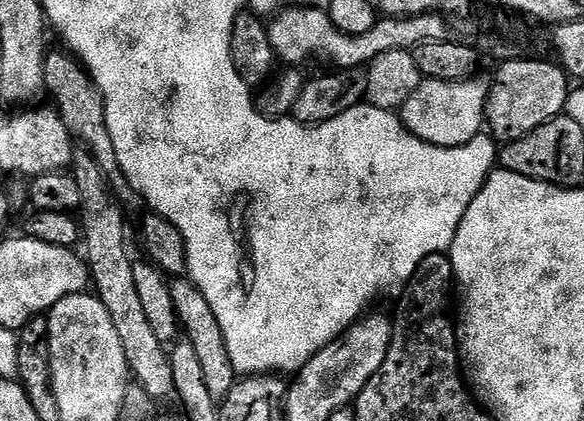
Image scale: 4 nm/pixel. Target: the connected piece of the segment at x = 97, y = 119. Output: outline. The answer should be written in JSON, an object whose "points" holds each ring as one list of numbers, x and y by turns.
{"points":[[72,52,45,54,45,87,44,92,53,96,52,104,57,107,61,105,81,105,81,109,64,109,60,110,63,123,67,131,74,137,84,148,88,149,99,167,109,177,109,184,112,185,114,193,122,202,128,203,134,200,135,194,133,188,127,183,123,171,117,162,117,152,115,143,111,143,111,131,107,131,107,115,105,114,105,100,99,91,99,87,93,82,92,77,86,71,85,66,77,60]]}

